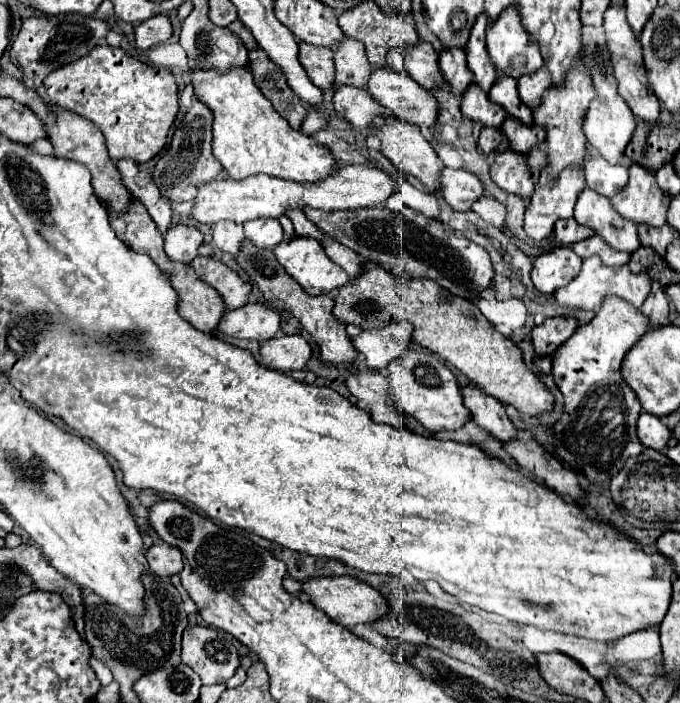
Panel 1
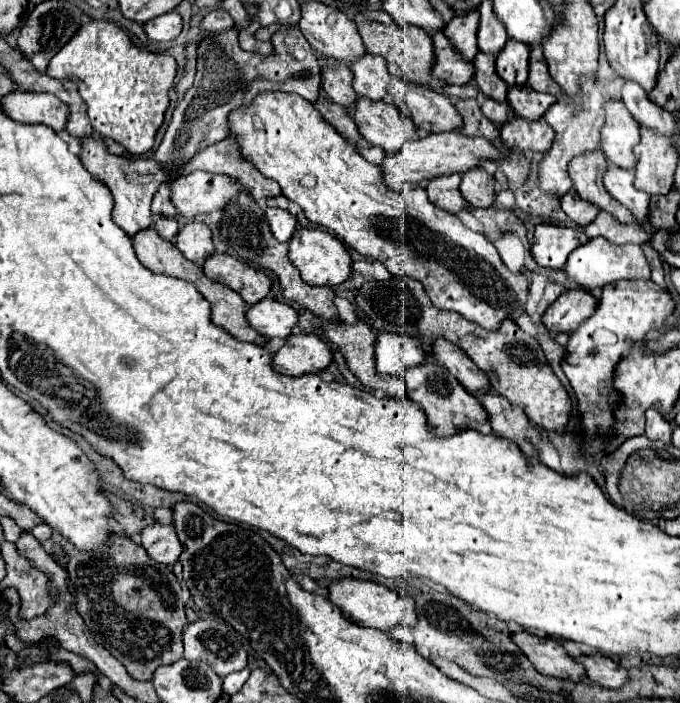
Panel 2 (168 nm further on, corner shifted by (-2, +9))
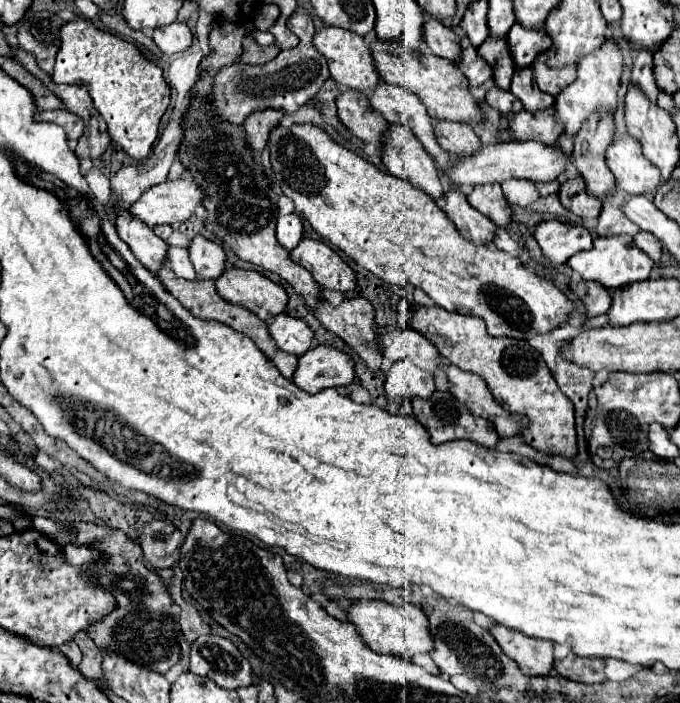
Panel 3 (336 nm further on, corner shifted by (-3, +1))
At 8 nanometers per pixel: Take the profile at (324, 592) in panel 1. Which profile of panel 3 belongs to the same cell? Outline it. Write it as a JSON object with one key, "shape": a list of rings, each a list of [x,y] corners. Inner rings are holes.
{"shape":[[[353,600],[347,610],[347,620],[357,628],[363,642],[379,654],[395,654],[403,660],[411,660],[413,654],[429,652],[433,648],[427,616],[413,604],[393,606],[383,600]]]}

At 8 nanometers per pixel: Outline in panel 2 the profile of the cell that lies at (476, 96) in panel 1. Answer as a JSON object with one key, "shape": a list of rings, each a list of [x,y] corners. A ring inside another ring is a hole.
{"shape":[[[478,52],[474,58],[474,66],[476,66],[474,80],[482,90],[482,94],[498,102],[506,102],[508,84],[496,72],[496,56],[488,52]]]}

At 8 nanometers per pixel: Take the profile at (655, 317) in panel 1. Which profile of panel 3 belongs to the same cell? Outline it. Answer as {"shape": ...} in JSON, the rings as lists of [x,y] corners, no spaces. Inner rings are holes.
{"shape":[[[639,232],[635,236],[635,244],[655,262],[655,268],[659,268],[659,264],[661,264],[661,242],[655,240],[655,236],[649,232]]]}

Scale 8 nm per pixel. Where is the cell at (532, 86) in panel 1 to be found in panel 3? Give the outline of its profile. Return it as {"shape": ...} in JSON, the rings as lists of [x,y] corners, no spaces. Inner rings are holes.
{"shape":[[[553,48],[539,54],[539,58],[535,58],[535,62],[533,62],[533,70],[535,70],[535,82],[537,82],[539,90],[543,90],[551,96],[557,96],[559,92],[563,92],[575,80],[575,66],[549,68],[545,64],[545,60],[551,58],[551,54],[555,54]]]}

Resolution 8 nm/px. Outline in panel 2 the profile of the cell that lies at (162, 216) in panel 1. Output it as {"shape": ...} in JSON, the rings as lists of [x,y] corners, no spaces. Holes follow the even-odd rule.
{"shape":[[[154,218],[154,230],[168,242],[174,242],[178,234],[178,224],[174,218]]]}

